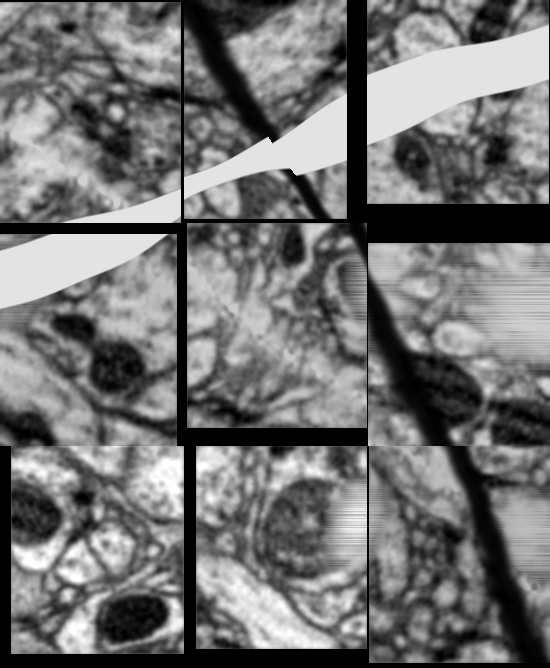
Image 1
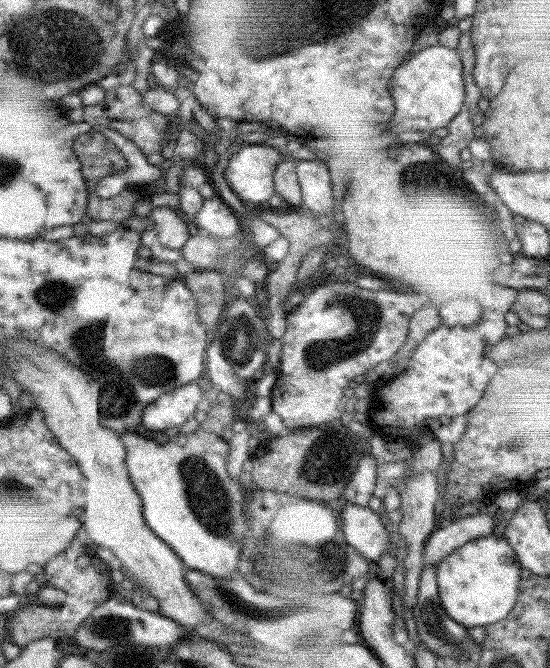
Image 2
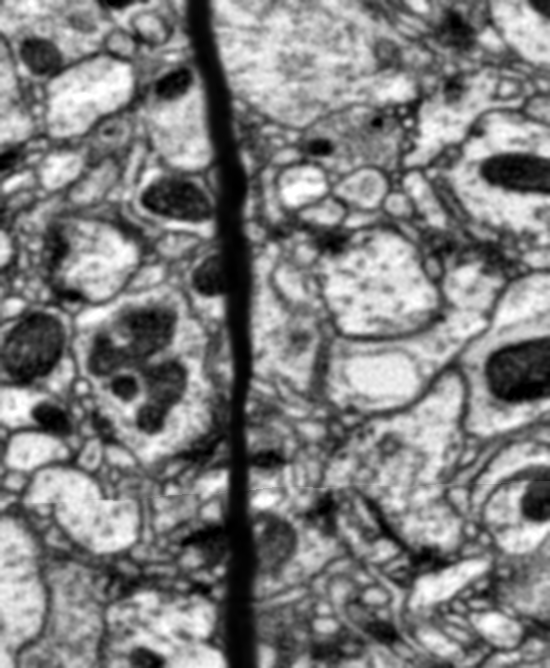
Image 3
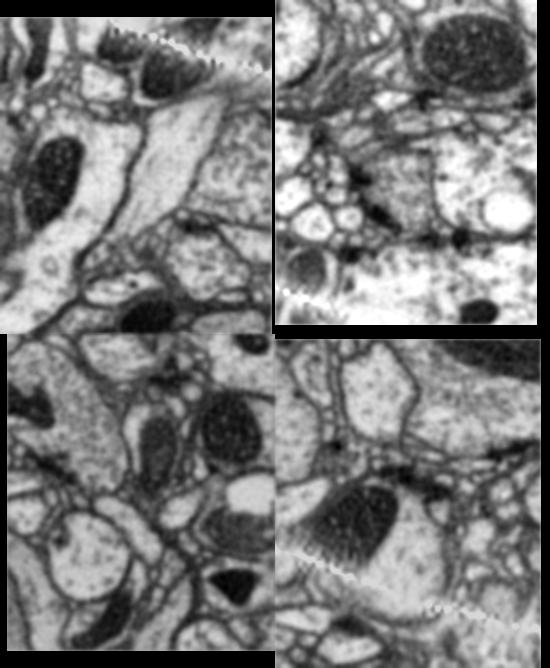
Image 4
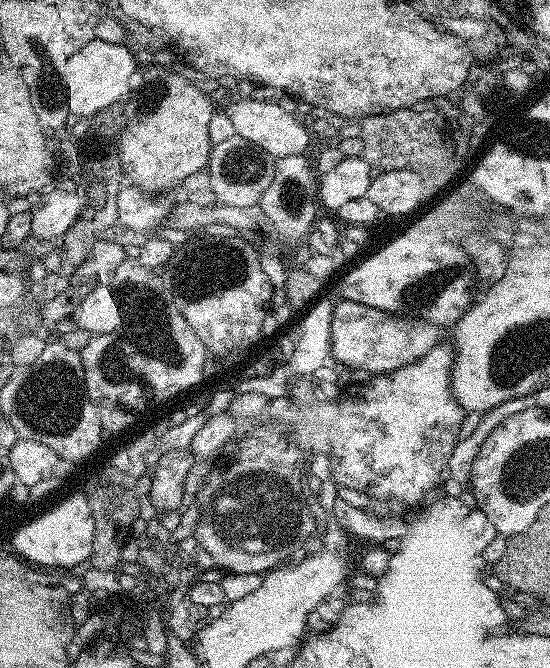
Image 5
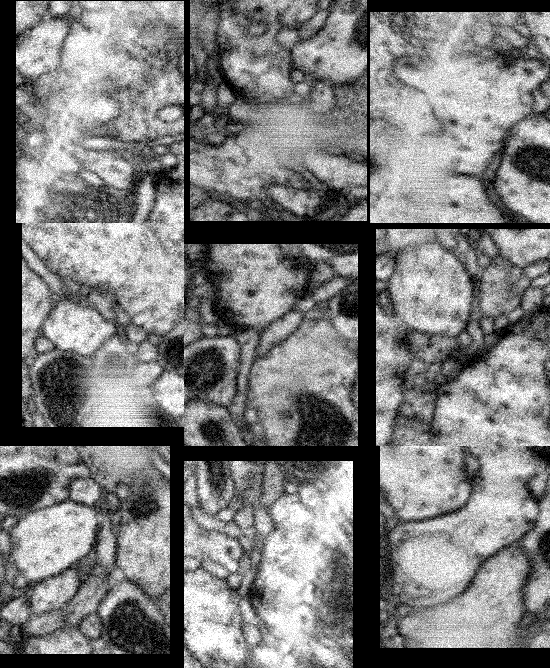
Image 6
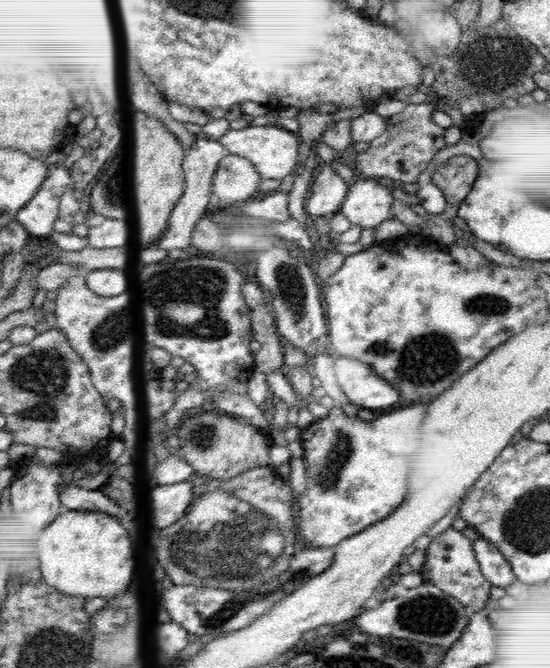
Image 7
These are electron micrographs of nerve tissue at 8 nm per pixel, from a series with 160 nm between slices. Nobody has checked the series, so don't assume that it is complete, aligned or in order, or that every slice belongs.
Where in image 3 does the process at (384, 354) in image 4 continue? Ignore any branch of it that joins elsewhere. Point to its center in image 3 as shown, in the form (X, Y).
(79, 95)

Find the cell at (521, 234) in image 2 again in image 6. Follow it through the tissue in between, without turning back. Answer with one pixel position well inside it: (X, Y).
(48, 595)

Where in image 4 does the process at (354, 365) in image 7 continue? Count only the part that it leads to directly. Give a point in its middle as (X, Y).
(97, 84)

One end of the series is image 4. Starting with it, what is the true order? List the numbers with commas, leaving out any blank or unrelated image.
4, 2, 7, 1, 5, 3, 6

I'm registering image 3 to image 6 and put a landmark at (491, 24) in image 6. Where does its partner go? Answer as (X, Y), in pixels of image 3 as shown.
(462, 24)

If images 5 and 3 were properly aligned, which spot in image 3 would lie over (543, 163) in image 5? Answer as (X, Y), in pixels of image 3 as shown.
(536, 198)

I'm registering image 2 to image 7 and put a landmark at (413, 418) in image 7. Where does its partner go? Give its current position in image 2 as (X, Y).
(118, 435)

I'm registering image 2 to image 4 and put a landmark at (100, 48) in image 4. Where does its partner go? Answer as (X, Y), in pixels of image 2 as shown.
(176, 382)

